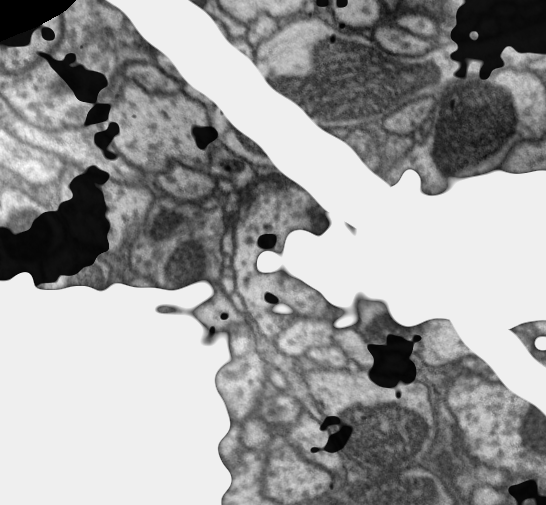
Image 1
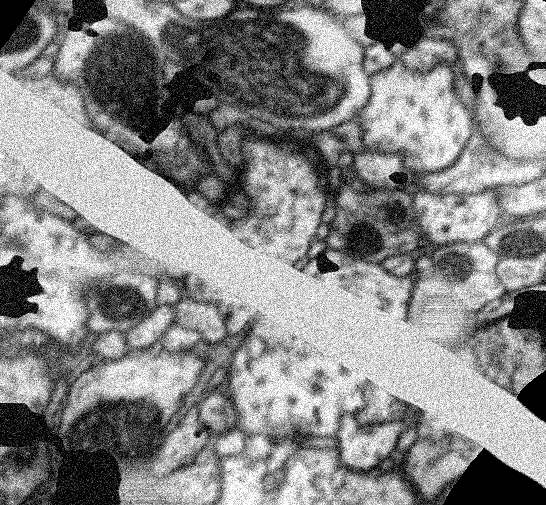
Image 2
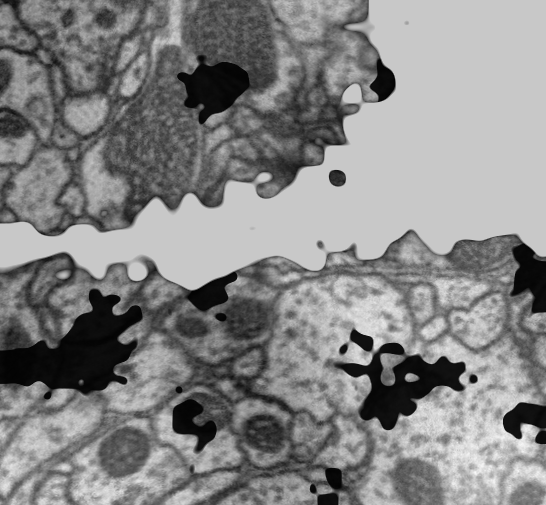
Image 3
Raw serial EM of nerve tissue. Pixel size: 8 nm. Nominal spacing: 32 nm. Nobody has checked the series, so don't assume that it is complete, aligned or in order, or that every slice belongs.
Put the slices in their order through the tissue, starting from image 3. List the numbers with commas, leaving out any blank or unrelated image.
3, 2, 1

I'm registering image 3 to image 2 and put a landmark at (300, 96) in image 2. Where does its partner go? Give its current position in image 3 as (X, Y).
(160, 188)

